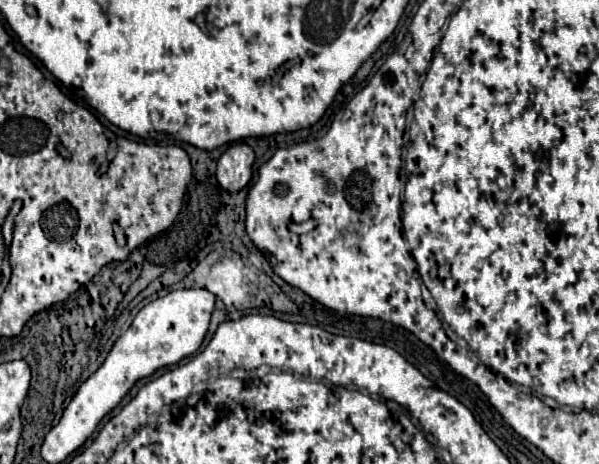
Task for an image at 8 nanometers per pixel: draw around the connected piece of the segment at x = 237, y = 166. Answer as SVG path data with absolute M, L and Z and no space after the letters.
M232 144L218 160L216 178L220 186L228 192L242 190L252 178L252 164L254 164L254 150L248 144Z

